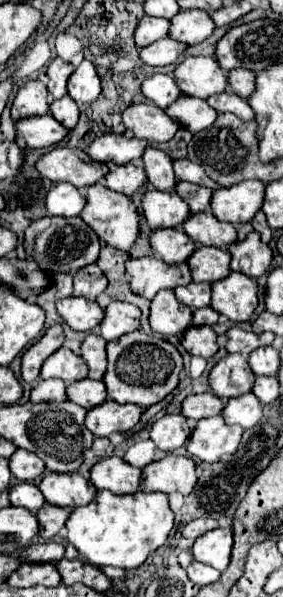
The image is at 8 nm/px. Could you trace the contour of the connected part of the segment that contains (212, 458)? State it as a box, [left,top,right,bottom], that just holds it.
[186,415,242,463]

